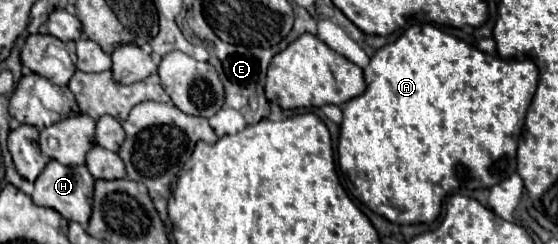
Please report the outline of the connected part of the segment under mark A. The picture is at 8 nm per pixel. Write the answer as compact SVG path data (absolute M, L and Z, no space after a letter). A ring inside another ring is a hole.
M421 24L421 26L411 26L399 40L377 50L377 54L371 58L369 66L363 72L365 72L367 90L361 96L357 96L341 106L343 122L341 122L337 154L339 154L339 168L349 180L349 192L361 204L365 204L369 210L373 210L375 214L379 214L395 224L431 224L439 216L443 198L447 194L463 190L463 196L471 196L475 190L495 186L495 184L503 182L507 176L515 174L515 170L517 170L517 142L523 132L527 108L533 100L537 82L539 82L539 70L531 60L519 62L519 60L505 60L499 56L491 56L491 54L477 50L475 46L469 46L467 42L463 42L451 34L445 34L443 30L439 30L431 24Z

